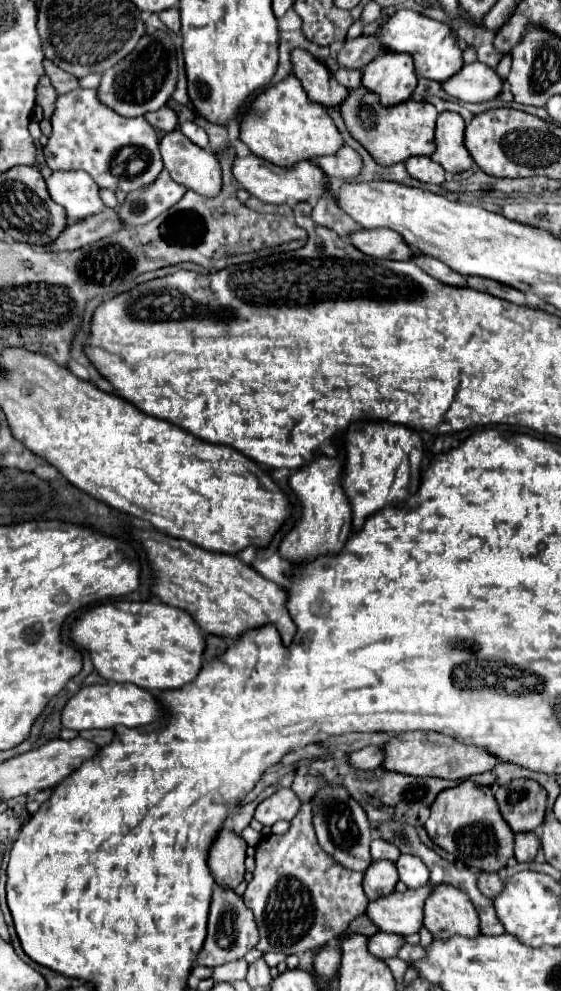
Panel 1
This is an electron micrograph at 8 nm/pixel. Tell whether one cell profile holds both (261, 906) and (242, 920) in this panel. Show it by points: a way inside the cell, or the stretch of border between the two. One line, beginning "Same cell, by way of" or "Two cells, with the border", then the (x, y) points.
Two cells, with the border (243, 895), (244, 902), (246, 903), (246, 906), (249, 906), (252, 909), (253, 915), (255, 916), (259, 928), (260, 941), (257, 943), (256, 949)

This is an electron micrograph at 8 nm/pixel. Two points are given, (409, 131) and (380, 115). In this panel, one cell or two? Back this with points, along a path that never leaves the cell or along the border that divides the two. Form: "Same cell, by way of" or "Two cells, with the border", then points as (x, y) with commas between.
Same cell, by way of (409, 129)

